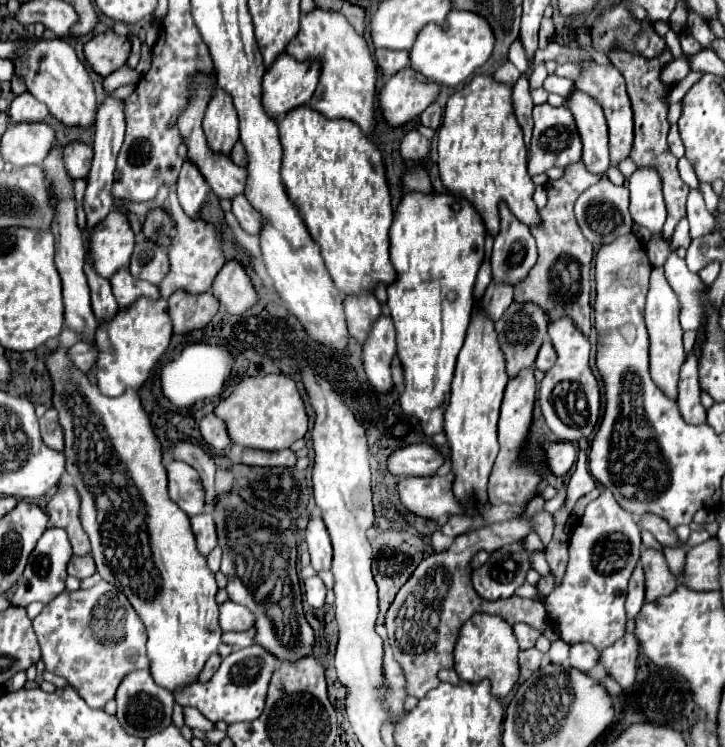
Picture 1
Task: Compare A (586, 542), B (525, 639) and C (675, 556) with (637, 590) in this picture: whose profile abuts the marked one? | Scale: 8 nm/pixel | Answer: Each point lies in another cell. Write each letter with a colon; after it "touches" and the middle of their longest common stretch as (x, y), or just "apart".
A: touches (627, 590)
B: apart
C: apart

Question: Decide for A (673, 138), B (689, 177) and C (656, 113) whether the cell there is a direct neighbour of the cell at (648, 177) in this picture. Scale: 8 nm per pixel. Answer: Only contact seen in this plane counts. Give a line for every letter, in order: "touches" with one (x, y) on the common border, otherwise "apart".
A: apart
B: apart
C: touches (662, 194)

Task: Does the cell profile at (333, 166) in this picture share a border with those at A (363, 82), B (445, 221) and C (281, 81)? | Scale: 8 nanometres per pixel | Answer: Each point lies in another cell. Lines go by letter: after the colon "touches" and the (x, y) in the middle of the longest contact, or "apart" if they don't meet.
A: touches (339, 118)
B: touches (389, 252)
C: touches (291, 110)

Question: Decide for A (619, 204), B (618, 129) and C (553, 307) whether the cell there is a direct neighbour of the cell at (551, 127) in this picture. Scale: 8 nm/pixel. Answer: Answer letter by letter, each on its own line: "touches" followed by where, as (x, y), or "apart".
A: apart
B: apart
C: touches (572, 163)

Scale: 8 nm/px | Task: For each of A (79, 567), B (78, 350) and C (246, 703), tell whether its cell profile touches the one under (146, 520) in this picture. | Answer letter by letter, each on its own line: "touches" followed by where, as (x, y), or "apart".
A: touches (94, 561)
B: touches (71, 364)
C: touches (186, 687)

